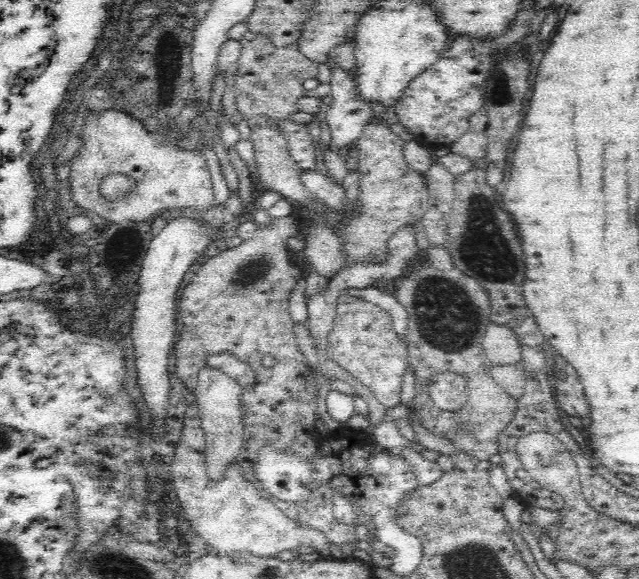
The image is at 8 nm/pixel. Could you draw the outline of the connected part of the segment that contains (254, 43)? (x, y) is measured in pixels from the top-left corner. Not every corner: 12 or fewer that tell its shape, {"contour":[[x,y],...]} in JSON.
{"contour":[[298,39],[240,40],[235,98],[254,126],[290,119],[319,65]]}

